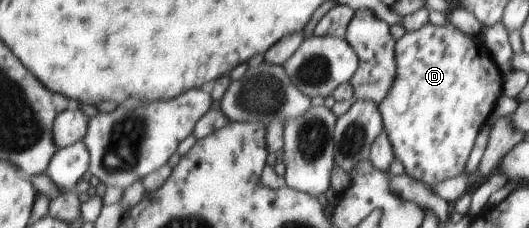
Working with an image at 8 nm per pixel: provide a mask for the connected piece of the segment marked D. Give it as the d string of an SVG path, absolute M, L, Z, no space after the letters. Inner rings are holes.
M428 22L422 29L405 32L397 39L394 51L395 80L388 95L378 106L394 159L399 160L408 177L429 186L461 175L465 159L473 147L473 139L501 95L501 71L489 57L489 51L485 51L473 36L462 35L449 23L440 27Z

